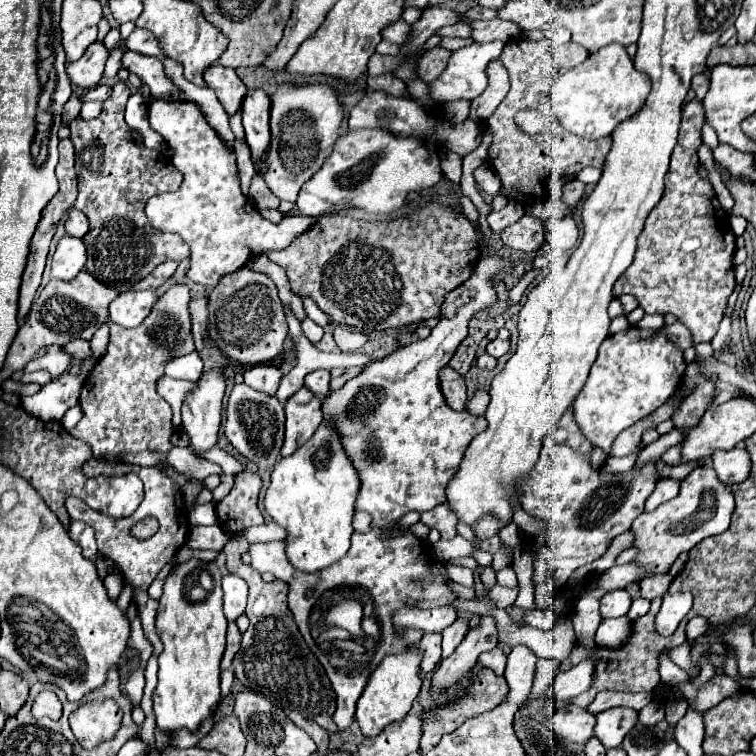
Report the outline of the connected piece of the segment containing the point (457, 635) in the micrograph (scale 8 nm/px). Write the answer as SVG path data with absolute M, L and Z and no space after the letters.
M460 615L450 627L442 631L442 657L450 657L454 653L454 649L460 645L464 635L468 633L468 623L470 623L470 617Z

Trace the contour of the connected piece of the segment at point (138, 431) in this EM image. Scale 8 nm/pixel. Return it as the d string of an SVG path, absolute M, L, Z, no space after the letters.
M174 285L168 293L164 293L154 305L152 313L134 329L124 329L120 325L110 325L110 345L102 359L98 361L92 377L84 383L80 393L80 407L84 417L76 427L70 429L70 435L82 439L90 445L96 459L106 457L110 463L120 463L118 455L122 453L140 453L140 451L156 451L166 453L172 449L172 409L158 395L156 381L164 375L164 361L168 357L182 357L194 351L194 339L190 331L190 289L186 285Z

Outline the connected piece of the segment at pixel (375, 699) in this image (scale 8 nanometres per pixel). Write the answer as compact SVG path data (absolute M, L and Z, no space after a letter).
M410 647L406 653L400 655L386 655L378 669L370 675L370 681L358 699L356 705L356 721L360 725L360 731L364 737L376 737L378 733L384 731L386 725L390 723L400 723L408 711L412 709L412 703L420 691L422 679L420 679L420 653L416 647Z

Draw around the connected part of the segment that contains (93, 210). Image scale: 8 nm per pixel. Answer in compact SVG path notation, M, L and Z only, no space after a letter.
M124 81L114 85L112 97L104 101L104 111L96 119L80 119L68 123L72 143L76 149L78 199L74 203L88 221L90 231L84 235L88 249L86 269L98 281L118 291L128 291L142 281L158 263L168 259L182 261L190 257L190 247L174 233L154 229L144 213L146 201L154 195L178 191L182 173L174 169L172 161L156 149L144 147L142 139L126 125L124 107L130 89Z

